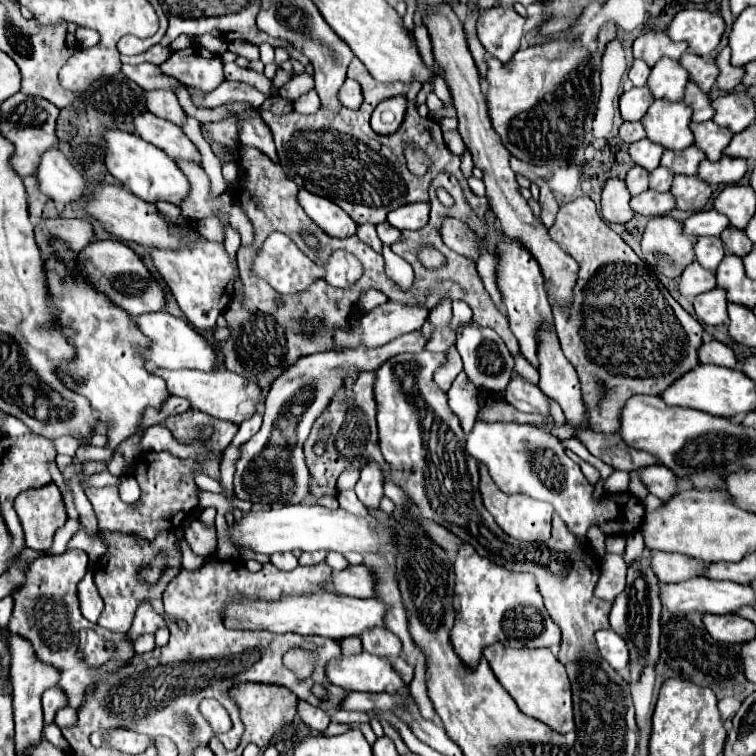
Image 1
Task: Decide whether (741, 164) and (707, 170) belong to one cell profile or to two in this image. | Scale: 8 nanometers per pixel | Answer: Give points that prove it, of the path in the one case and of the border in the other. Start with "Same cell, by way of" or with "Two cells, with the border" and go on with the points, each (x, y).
Same cell, by way of (717, 177), (711, 169)

